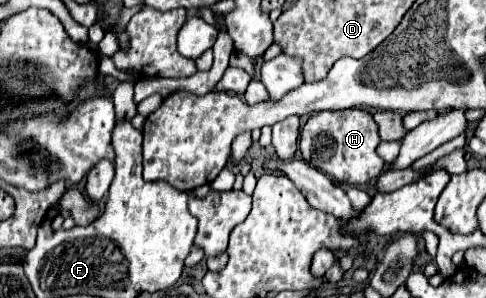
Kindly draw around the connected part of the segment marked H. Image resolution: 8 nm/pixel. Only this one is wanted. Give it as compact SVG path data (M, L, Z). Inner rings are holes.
M358 108L312 114L308 118L306 126L302 128L302 136L300 136L300 150L302 150L304 158L310 164L316 164L316 168L320 168L324 174L332 176L338 184L350 184L350 186L362 186L380 176L380 172L384 170L384 160L376 154L378 144L380 144L380 136L378 136L376 122L372 120L372 116L368 112L358 110Z

